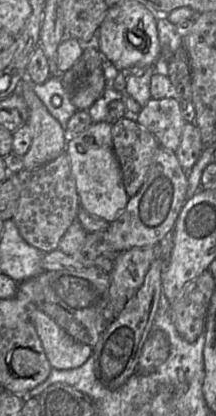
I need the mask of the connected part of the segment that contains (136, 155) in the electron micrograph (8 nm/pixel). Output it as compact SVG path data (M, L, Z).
M126 117L113 123L112 137L124 187L130 198L143 185L153 156L159 149L159 143L149 131Z

